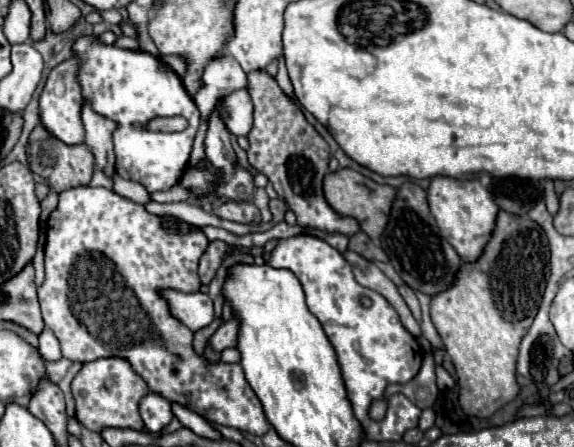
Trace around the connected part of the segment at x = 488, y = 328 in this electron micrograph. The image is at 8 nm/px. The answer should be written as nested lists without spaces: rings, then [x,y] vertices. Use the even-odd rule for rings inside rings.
[[[500,212],[482,258],[474,264],[464,264],[462,272],[458,272],[458,284],[450,292],[432,298],[432,322],[456,366],[464,414],[490,418],[518,396],[518,348],[538,312],[546,288],[548,262],[548,238],[542,228],[528,216]]]

